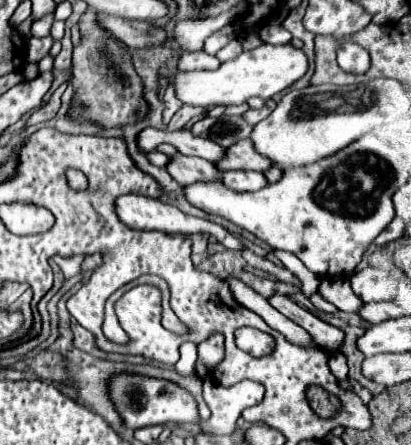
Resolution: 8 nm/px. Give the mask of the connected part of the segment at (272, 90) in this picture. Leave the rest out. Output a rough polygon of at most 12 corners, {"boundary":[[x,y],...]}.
{"boundary":[[259,46],[217,70],[173,70],[189,106],[273,98],[307,72],[307,56]]}

